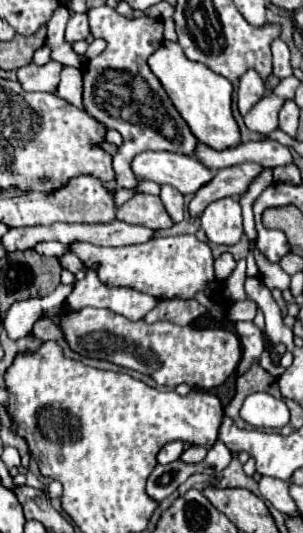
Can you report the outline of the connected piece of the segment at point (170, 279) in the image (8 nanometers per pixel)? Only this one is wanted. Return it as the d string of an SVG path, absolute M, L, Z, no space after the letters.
M178 235L178 237L158 237L140 245L130 247L98 247L92 243L70 243L68 251L78 255L84 267L98 267L98 277L108 287L130 287L142 293L148 293L158 299L192 299L196 293L206 291L206 287L214 281L214 257L210 247L196 239L196 235Z

